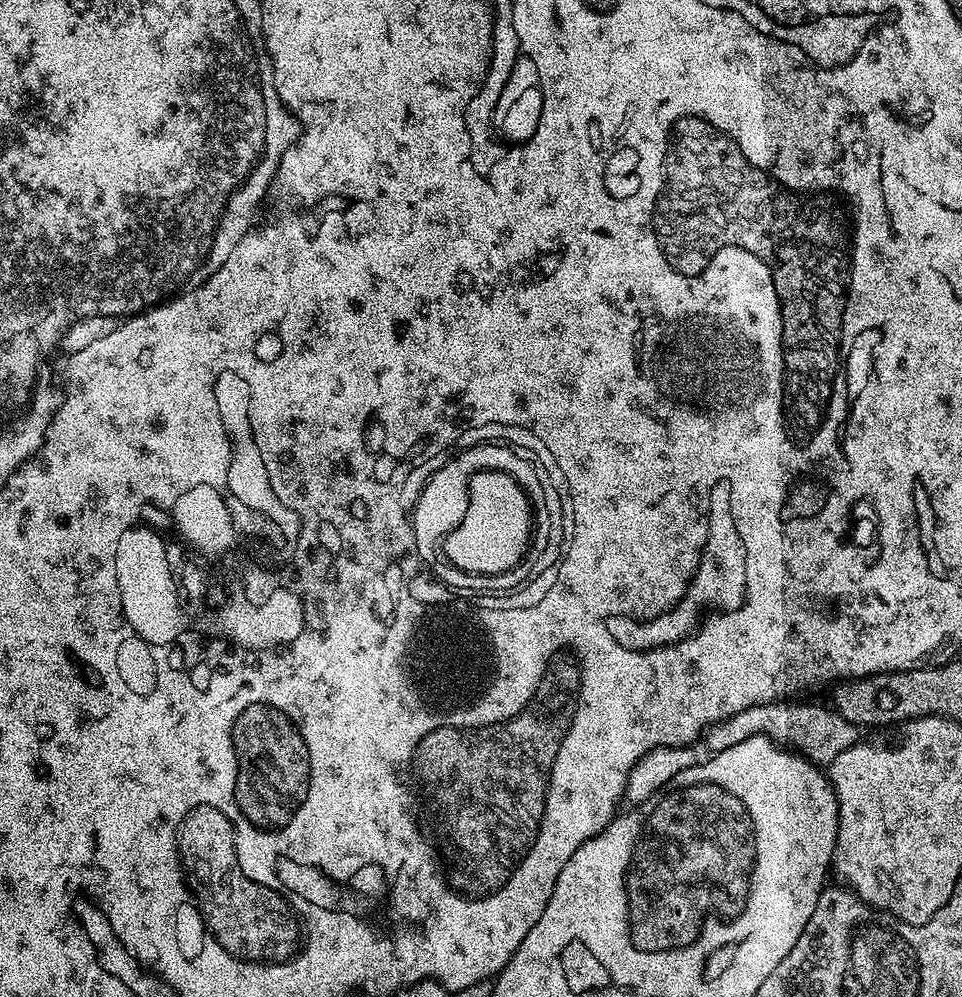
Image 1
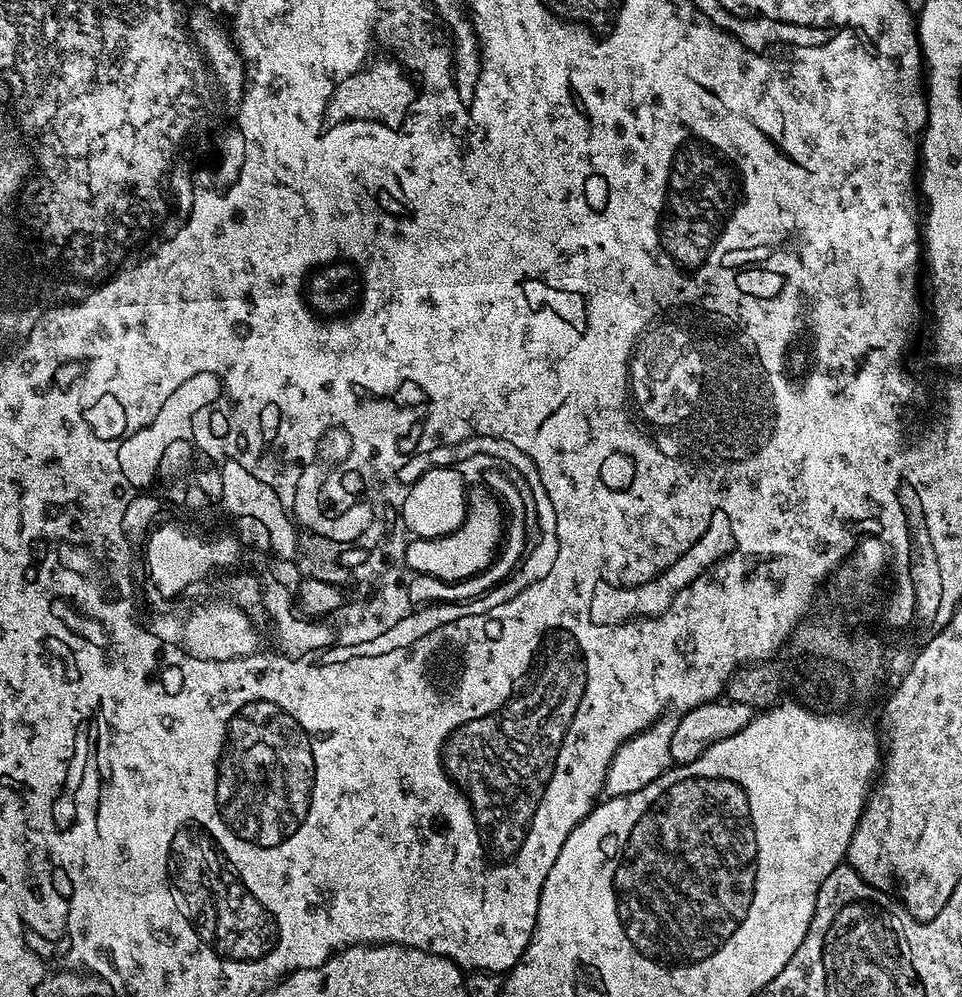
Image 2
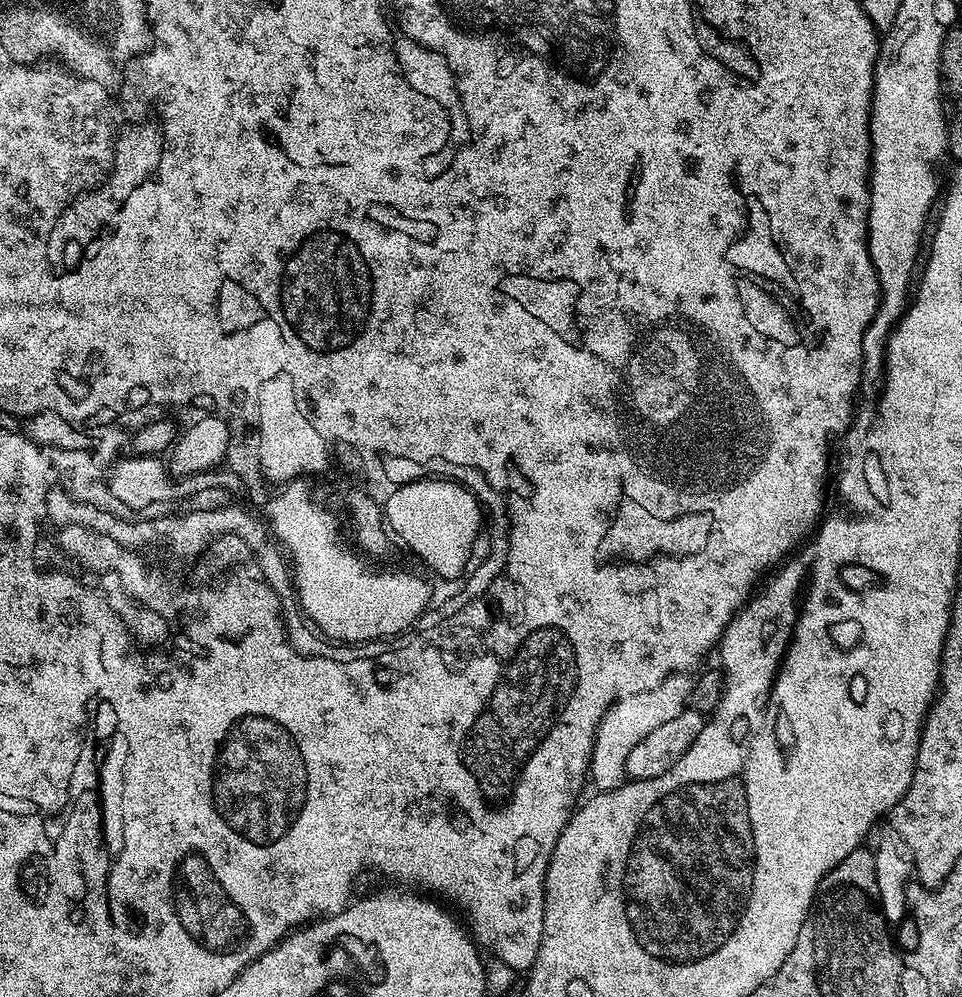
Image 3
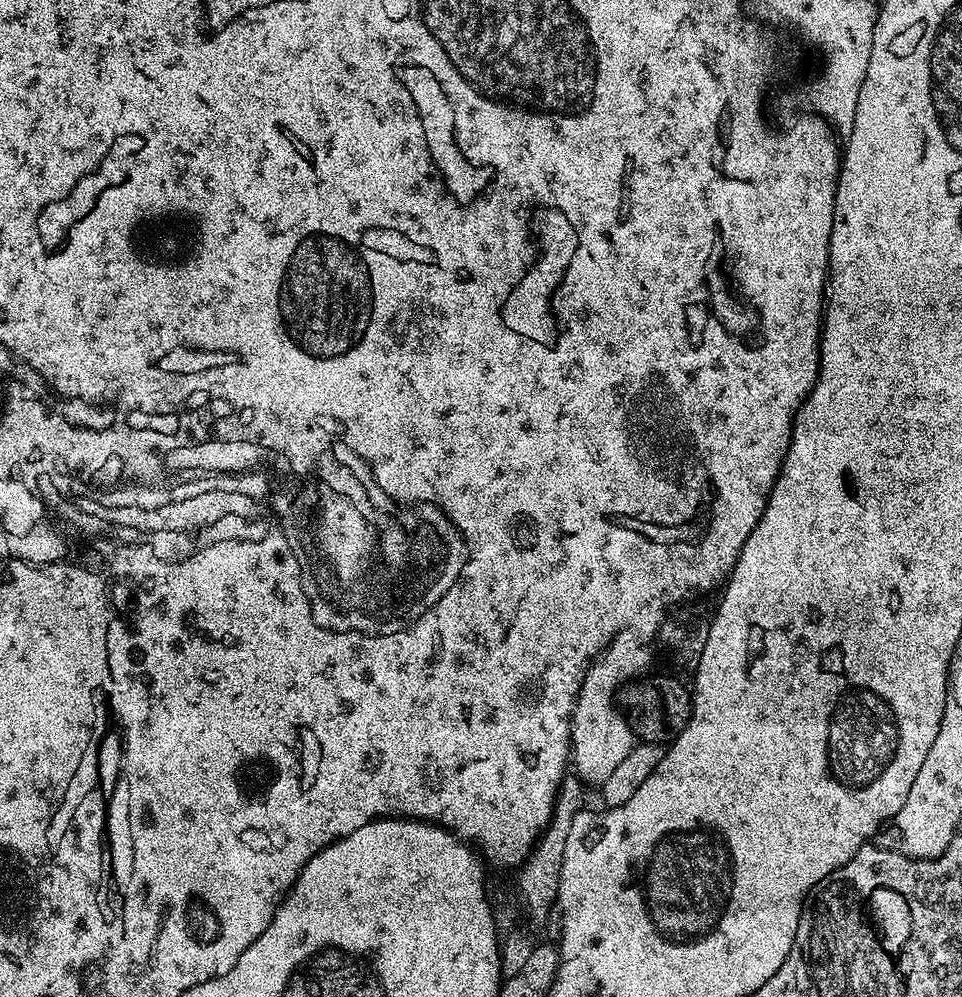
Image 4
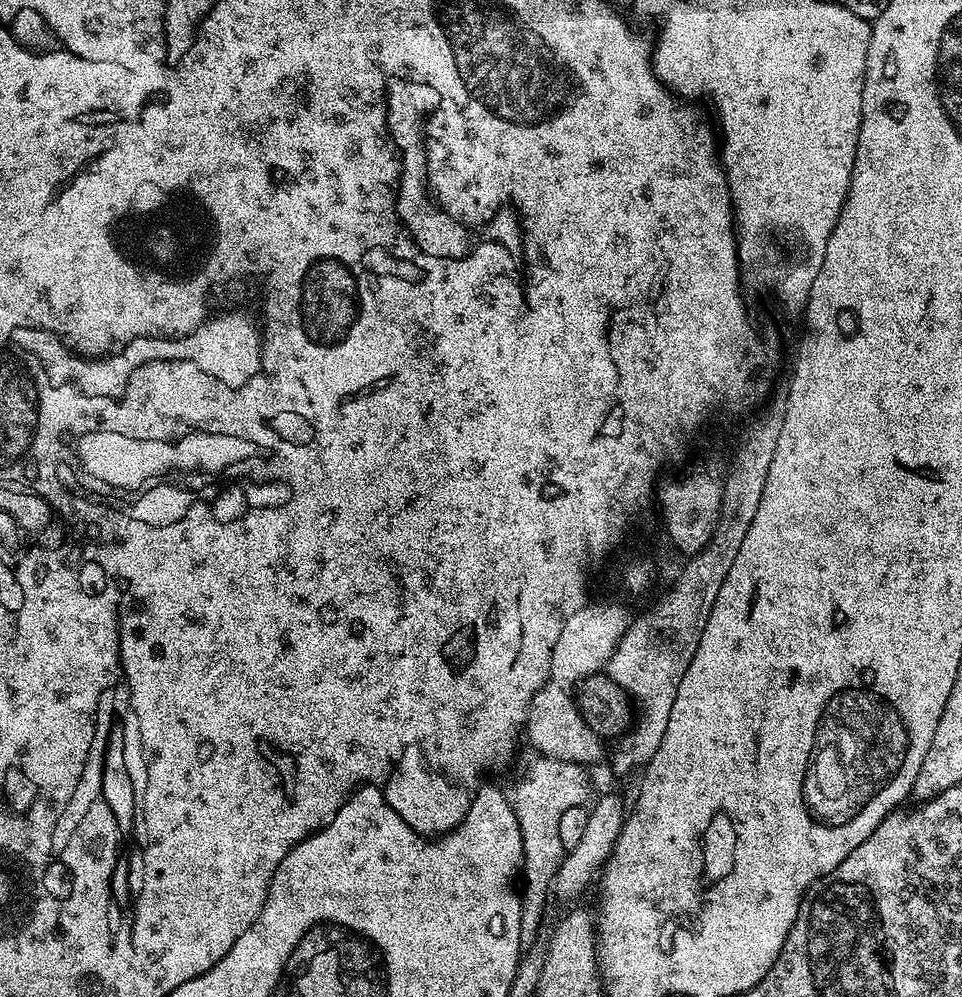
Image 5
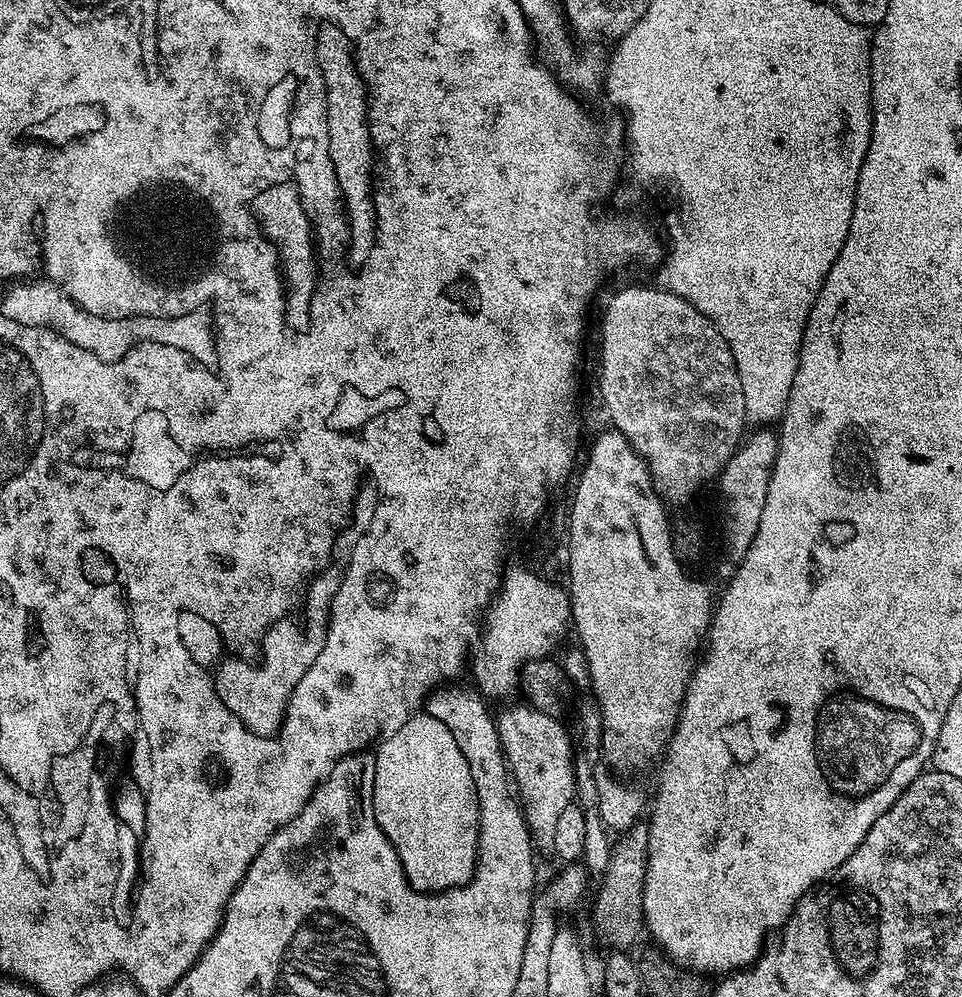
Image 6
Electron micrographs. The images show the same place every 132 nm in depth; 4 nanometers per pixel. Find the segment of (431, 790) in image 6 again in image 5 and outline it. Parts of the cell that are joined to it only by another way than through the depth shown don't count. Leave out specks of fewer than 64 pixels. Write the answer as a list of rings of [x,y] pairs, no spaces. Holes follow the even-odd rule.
[[[410,747],[400,753],[382,791],[390,810],[394,810],[406,826],[425,838],[435,838],[451,832],[464,820],[470,796],[460,788],[463,787],[449,779],[443,771],[429,767],[425,757],[415,747]]]

